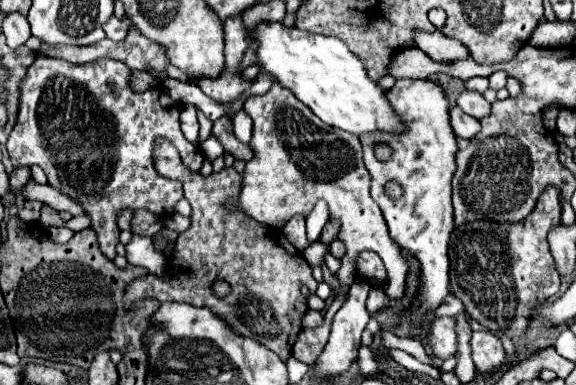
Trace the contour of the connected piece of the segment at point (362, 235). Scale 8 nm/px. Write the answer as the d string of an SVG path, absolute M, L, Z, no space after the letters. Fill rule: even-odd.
M276 81L264 95L248 97L242 109L254 123L250 141L254 159L246 163L246 169L242 173L242 187L236 199L238 207L246 215L252 215L258 223L280 229L294 215L308 217L316 201L322 199L328 205L330 221L340 223L340 231L336 237L346 245L346 263L342 263L340 269L336 271L340 293L334 295L330 307L326 309L324 323L316 329L308 329L308 333L300 333L298 341L292 347L292 355L298 361L312 365L326 347L332 317L346 299L344 289L354 283L356 257L360 255L360 251L370 249L382 257L388 271L386 295L394 299L402 297L404 293L408 263L402 257L402 251L396 247L396 243L392 243L382 211L370 197L372 177L364 167L362 147L356 135L344 133L336 127L328 127L326 123L316 119L316 115L292 95L292 91L280 87L280 83Z

